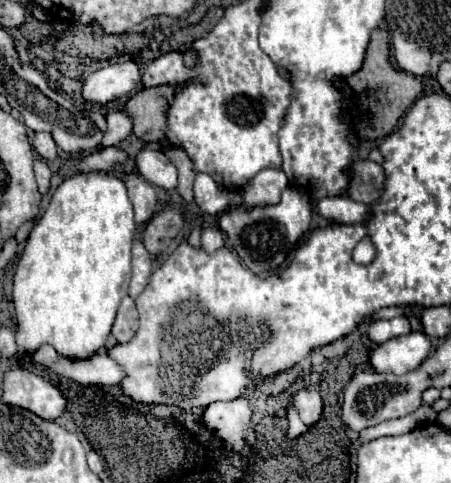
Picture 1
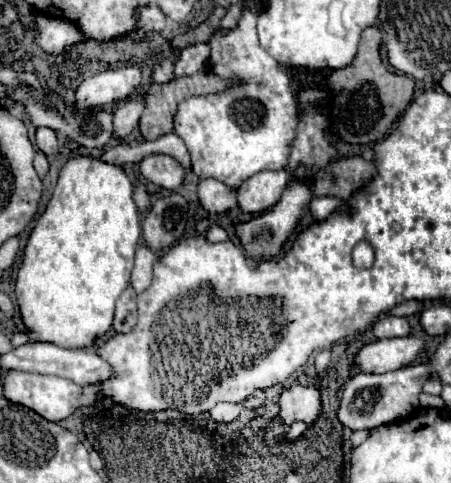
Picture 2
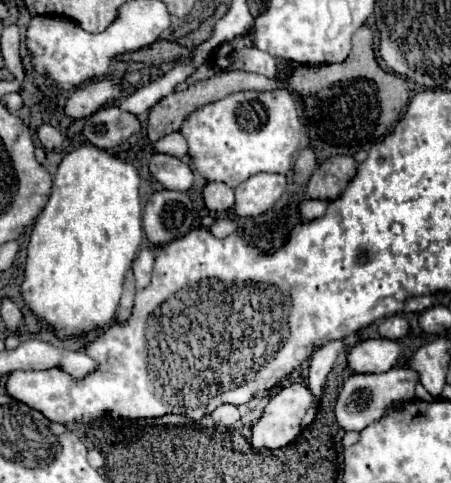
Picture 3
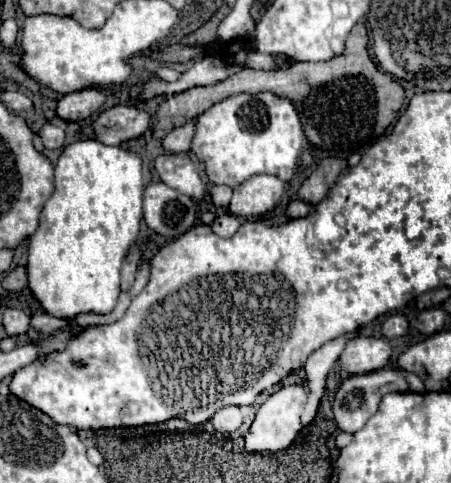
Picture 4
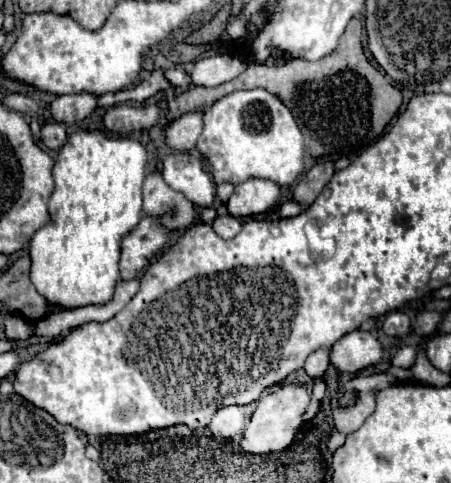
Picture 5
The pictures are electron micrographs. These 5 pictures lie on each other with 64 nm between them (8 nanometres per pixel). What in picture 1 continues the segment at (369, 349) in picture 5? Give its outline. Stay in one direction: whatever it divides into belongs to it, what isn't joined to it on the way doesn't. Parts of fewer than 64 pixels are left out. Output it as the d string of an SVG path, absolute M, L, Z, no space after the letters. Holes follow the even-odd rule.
M410 332L368 350L368 362L374 372L404 374L412 372L412 368L418 368L428 358L430 350L432 344L428 336L424 336L422 332Z

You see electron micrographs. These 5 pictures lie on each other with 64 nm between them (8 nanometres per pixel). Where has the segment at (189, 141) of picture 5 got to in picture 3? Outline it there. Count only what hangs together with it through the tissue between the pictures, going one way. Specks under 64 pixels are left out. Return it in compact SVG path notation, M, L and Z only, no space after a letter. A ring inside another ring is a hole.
M170 132L166 134L164 138L160 138L156 144L154 144L156 152L166 152L170 156L186 156L188 154L188 144L186 144L186 138L182 132Z

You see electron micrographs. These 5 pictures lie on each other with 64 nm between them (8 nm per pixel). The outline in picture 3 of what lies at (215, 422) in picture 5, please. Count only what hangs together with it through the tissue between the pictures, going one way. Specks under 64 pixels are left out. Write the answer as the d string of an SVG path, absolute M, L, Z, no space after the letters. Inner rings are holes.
M224 404L224 406L220 406L220 408L214 410L212 418L220 426L234 426L234 424L238 424L238 408L230 406L230 404Z

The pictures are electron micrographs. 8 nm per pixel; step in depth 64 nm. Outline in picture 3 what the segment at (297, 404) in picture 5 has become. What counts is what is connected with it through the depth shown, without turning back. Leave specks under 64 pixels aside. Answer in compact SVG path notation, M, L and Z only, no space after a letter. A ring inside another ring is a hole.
M306 384L282 388L266 404L260 420L252 426L250 446L256 450L276 450L288 446L300 432L300 420L312 404L312 392Z

